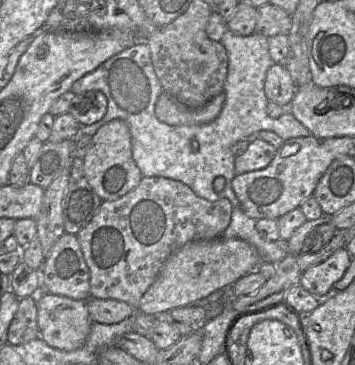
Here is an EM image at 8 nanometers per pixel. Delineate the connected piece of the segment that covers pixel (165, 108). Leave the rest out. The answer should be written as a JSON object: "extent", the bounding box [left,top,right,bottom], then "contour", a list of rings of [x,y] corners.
{"extent":[155,91,225,126],"contour":[[[224,91],[210,100],[200,109],[189,109],[178,103],[165,92],[159,96],[155,105],[156,117],[172,126],[201,125],[215,120],[225,103]]]}

